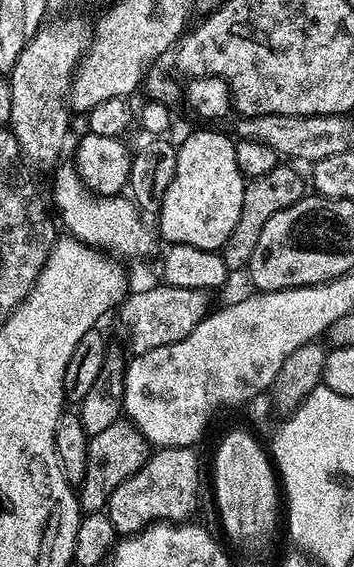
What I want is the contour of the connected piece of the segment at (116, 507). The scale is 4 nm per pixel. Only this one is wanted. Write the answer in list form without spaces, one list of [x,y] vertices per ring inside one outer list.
[[[159,447],[143,467],[132,473],[132,477],[116,485],[104,510],[119,536],[136,535],[143,527],[148,527],[152,523],[180,523],[193,516],[190,514],[198,507],[198,482],[202,479],[196,452],[194,447]]]

